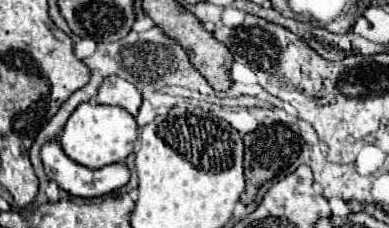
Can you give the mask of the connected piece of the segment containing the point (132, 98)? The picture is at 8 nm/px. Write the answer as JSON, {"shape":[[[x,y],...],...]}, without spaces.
{"shape":[[[108,77],[102,83],[102,87],[98,89],[96,103],[118,105],[118,107],[126,109],[130,115],[136,115],[142,105],[142,95],[132,83],[120,79],[120,77]]]}

